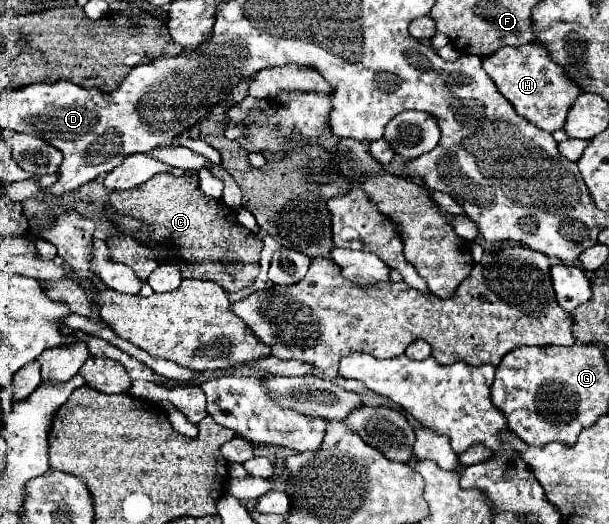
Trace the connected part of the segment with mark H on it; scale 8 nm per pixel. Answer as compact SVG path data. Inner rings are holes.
M537 43L521 47L501 47L493 55L483 57L483 69L495 81L501 95L511 101L517 115L549 133L563 127L571 103L581 93L581 89L573 81L565 79L563 69L549 59L547 49Z

